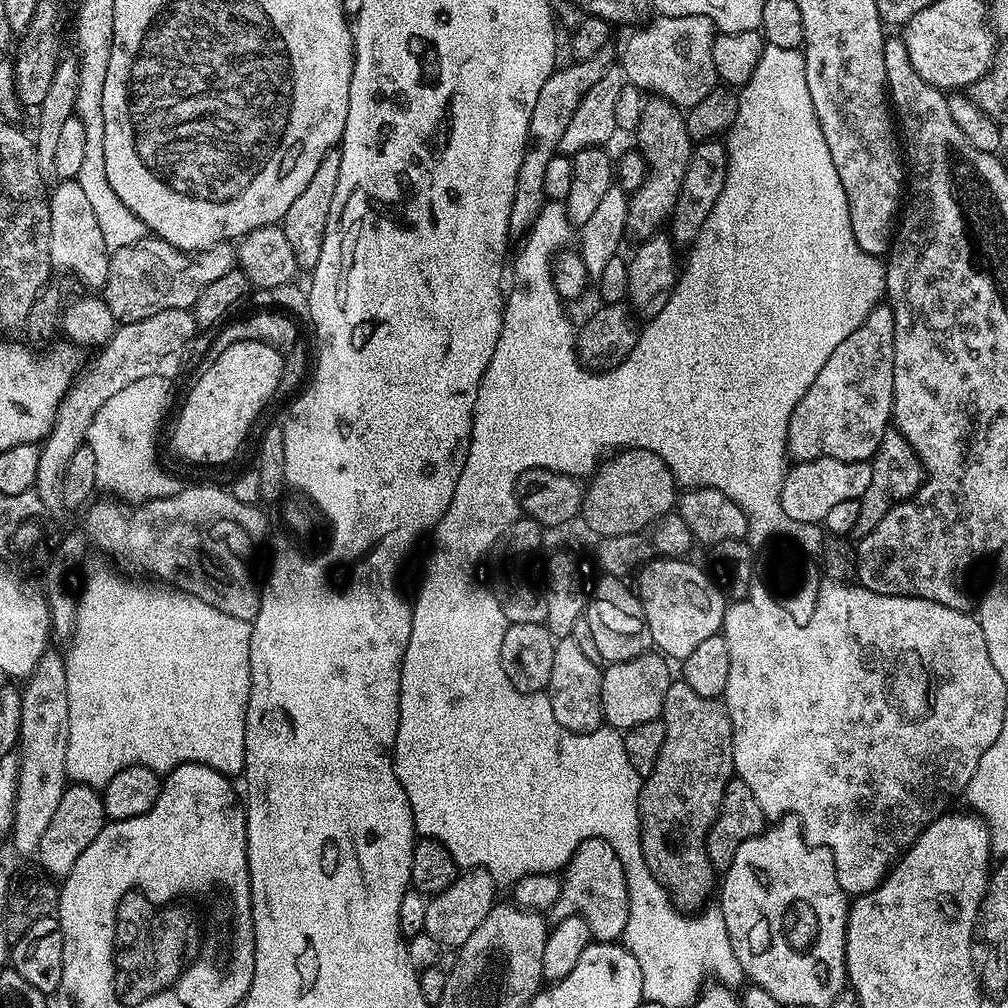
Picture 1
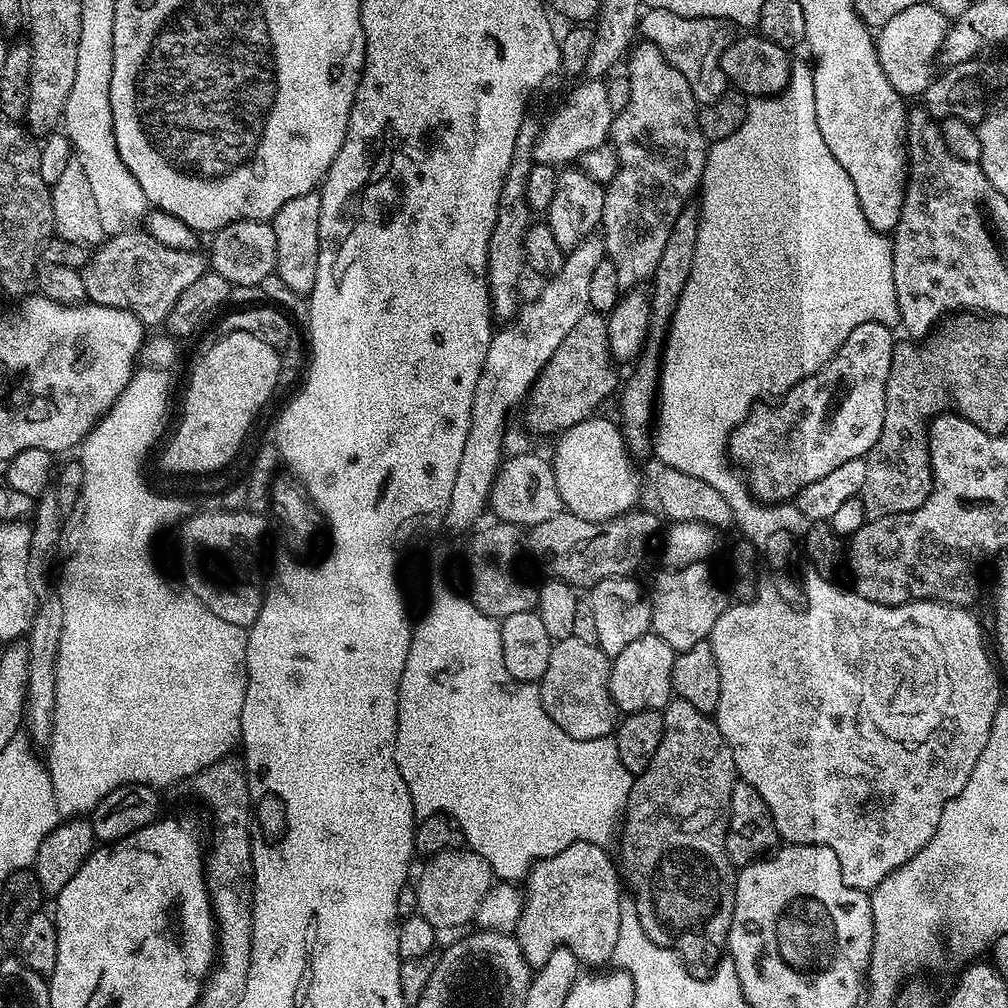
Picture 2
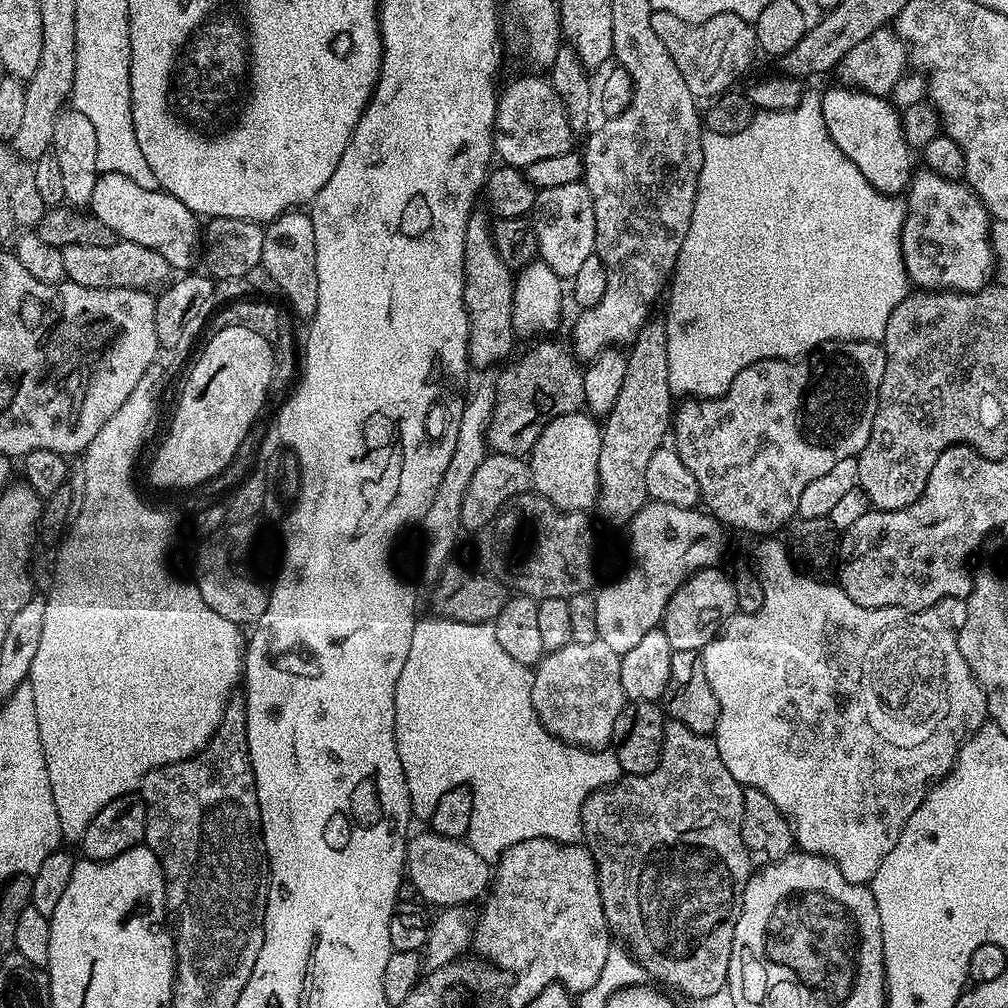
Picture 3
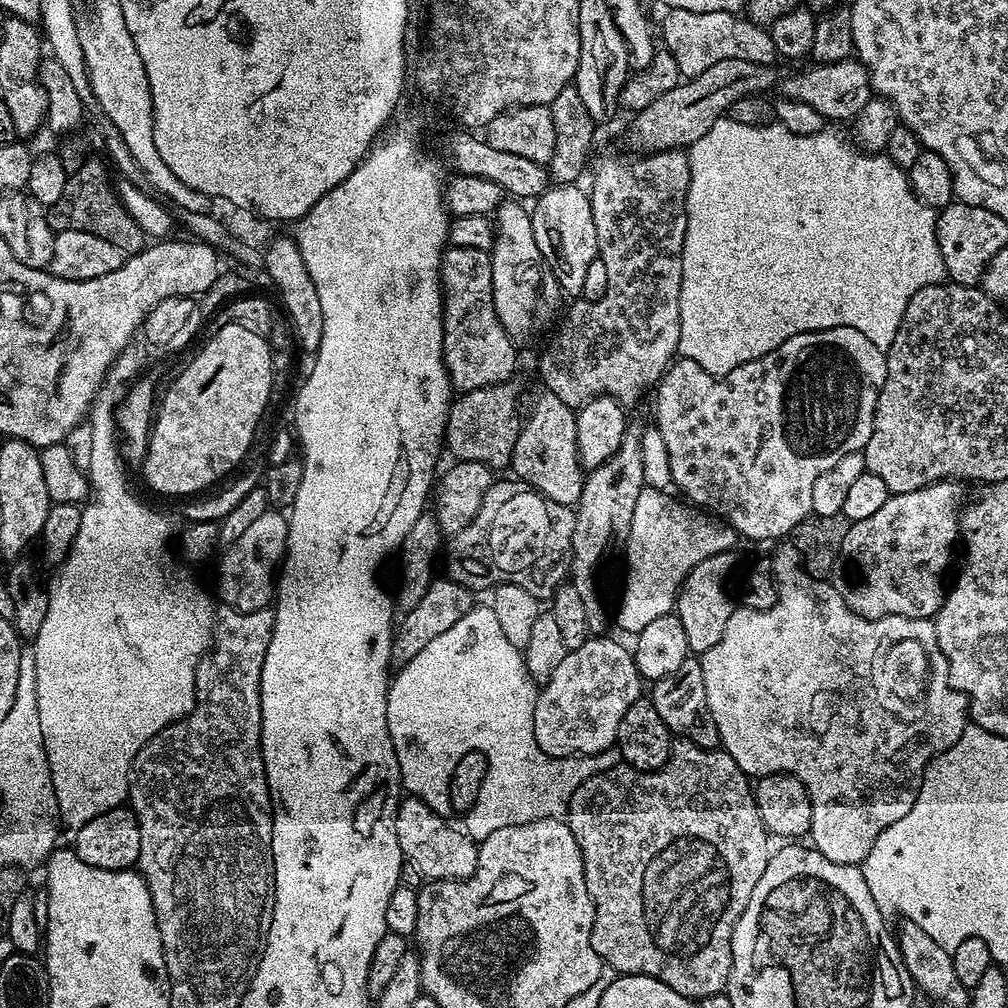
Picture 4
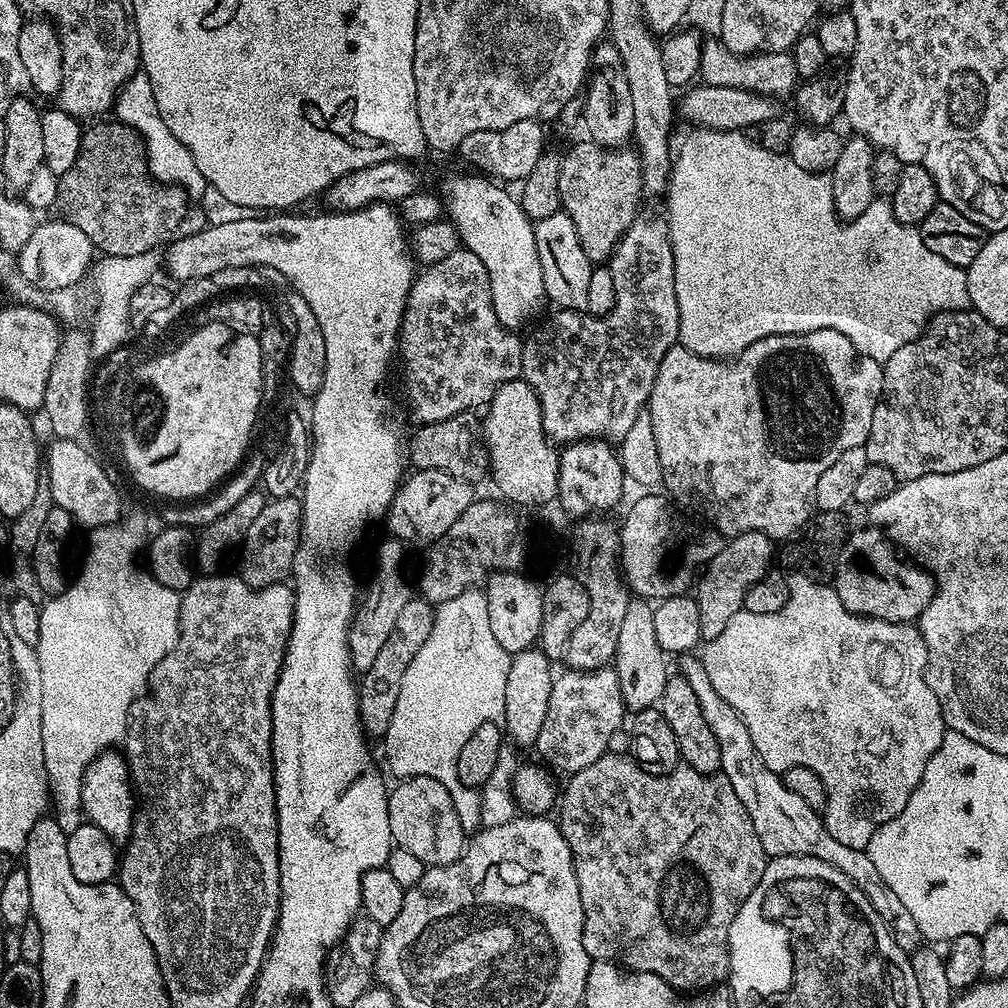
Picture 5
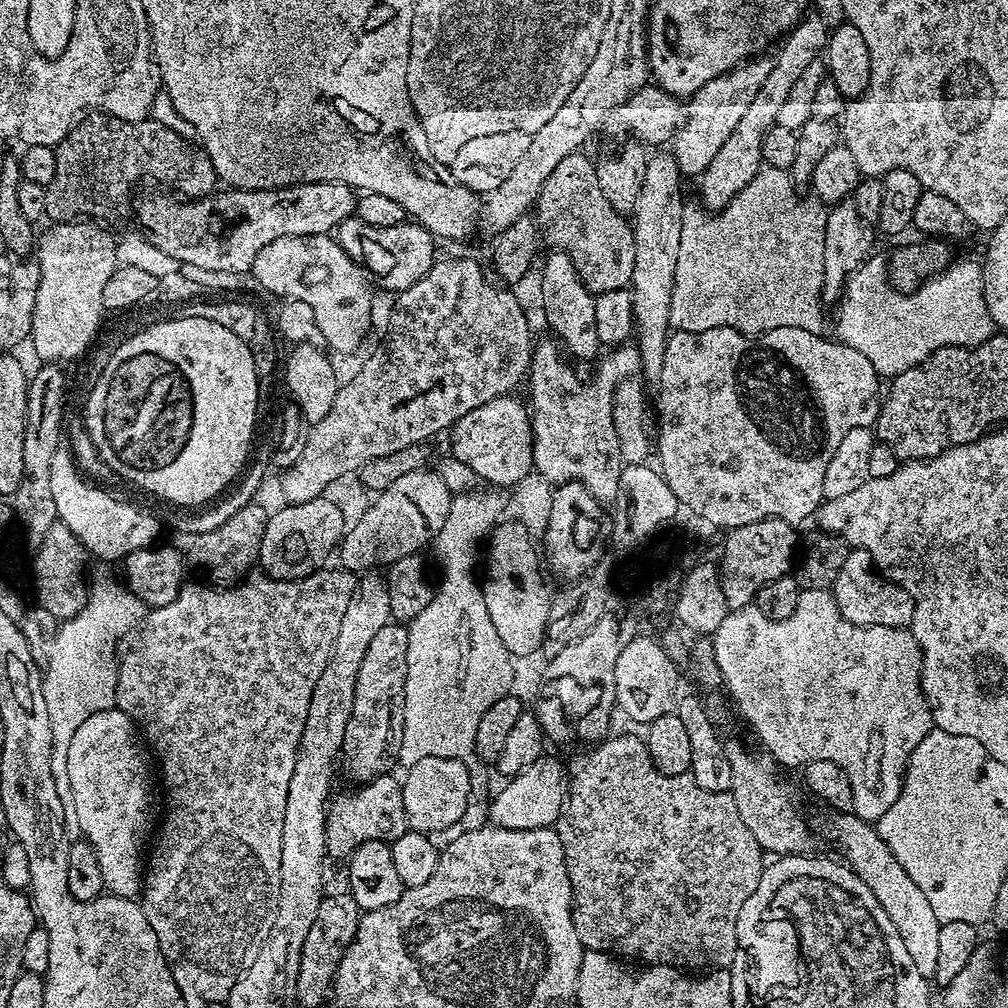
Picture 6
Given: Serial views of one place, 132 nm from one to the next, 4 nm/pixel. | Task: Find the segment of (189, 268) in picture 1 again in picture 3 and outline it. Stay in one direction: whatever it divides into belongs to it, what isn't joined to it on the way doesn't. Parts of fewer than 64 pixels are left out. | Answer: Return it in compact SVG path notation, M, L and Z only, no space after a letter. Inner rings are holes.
M117 239L110 246L66 246L62 250L62 266L65 277L71 283L87 288L156 290L167 285L174 272L162 255L146 246L123 239Z

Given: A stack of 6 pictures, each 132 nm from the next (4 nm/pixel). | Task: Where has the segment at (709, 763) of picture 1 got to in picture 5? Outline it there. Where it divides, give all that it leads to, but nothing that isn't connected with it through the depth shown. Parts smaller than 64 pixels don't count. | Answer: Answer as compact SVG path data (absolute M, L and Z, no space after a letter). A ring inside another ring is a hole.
M614 750L609 751L591 762L590 766L571 773L568 785L563 785L562 795L558 800L558 823L560 832L570 846L574 870L578 878L578 890L582 894L584 911L584 929L582 946L593 960L610 960L613 964L633 972L649 972L665 980L677 990L708 990L725 983L728 971L728 935L730 926L746 898L758 886L766 870L770 857L764 852L754 832L754 826L743 809L734 789L723 774L698 774L698 770L687 766L677 766L667 774L657 774L639 764L631 755L619 756Z

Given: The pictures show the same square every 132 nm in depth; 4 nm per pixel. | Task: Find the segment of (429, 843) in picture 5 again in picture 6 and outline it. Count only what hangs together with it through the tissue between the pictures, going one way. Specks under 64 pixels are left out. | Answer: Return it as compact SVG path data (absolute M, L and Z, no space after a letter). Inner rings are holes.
M422 758L422 762L407 769L408 777L403 777L401 792L407 827L411 831L439 834L462 818L470 789L470 770L465 766L464 760Z

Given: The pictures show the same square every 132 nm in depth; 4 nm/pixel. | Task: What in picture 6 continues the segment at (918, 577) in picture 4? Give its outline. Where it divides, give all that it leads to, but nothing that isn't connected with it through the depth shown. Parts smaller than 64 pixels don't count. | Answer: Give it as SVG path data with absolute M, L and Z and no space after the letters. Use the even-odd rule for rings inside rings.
M856 550L849 551L830 591L836 597L836 605L842 618L863 628L866 626L908 628L914 618L914 602L910 594L906 594L906 590L902 590L897 584L889 584L887 580L877 575L871 563L862 558L861 553Z

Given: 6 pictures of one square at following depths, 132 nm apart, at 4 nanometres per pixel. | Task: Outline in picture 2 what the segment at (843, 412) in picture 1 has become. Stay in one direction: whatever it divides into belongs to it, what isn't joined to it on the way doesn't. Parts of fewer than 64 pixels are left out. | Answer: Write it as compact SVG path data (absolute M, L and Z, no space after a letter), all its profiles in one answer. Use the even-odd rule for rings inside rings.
M866 322L862 326L858 326L858 330L854 330L850 334L850 338L846 338L846 342L842 342L841 350L844 352L856 352L856 364L854 364L854 368L856 368L856 374L854 374L854 382L850 385L849 388L854 388L854 394L846 394L852 399L852 424L850 424L850 430L846 428L846 438L842 440L842 438L838 438L836 440L836 434L822 434L824 432L824 428L820 430L820 420L829 420L830 418L830 409L833 407L833 400L824 400L824 392L820 392L820 371L816 372L813 376L807 376L806 378L802 378L802 382L798 382L793 386L793 388L785 392L782 397L782 402L761 402L756 405L756 407L751 408L748 411L748 417L744 419L740 425L733 430L730 434L730 438L728 439L728 458L729 461L737 469L741 468L743 464L746 464L752 472L754 472L754 485L756 484L756 468L758 466L762 466L762 460L766 458L766 456L770 456L772 452L778 452L782 446L788 446L788 440L792 438L792 434L804 434L804 432L808 432L808 428L812 428L812 434L808 434L808 436L804 436L804 444L796 444L796 448L800 448L800 460L804 460L804 464L812 464L812 472L816 472L816 460L820 460L820 444L824 444L824 456L832 456L832 444L836 444L836 460L841 460L844 463L844 456L848 456L851 459L858 459L860 457L867 457L868 452L874 446L874 442L878 442L878 434L882 434L882 418L884 417L884 411L886 410L886 382L888 381L888 375L890 374L890 362L892 361L892 350L894 347L894 339L892 340L892 331L893 329L889 327L887 324L879 324L878 322Z

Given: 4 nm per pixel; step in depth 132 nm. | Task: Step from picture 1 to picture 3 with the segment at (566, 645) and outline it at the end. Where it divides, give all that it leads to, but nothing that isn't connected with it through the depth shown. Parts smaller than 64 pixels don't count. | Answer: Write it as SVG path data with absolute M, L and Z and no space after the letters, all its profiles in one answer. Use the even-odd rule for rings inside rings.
M600 639L594 642L588 643L574 643L568 644L561 648L561 650L547 653L537 664L533 671L533 678L531 684L531 701L534 703L534 710L539 716L539 720L543 726L552 736L556 739L563 741L564 743L573 744L576 747L584 747L589 750L600 750L604 748L604 744L611 743L613 736L615 735L617 719L621 713L625 711L628 699L625 692L622 690L621 682L621 653L611 649L606 642L602 642Z

